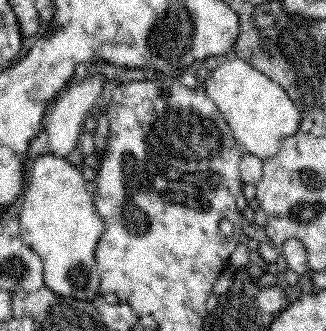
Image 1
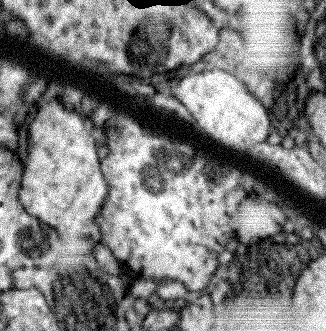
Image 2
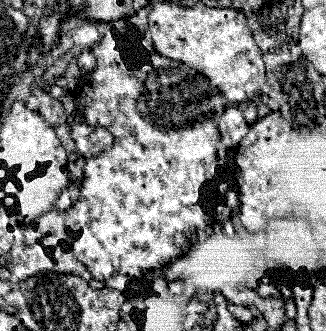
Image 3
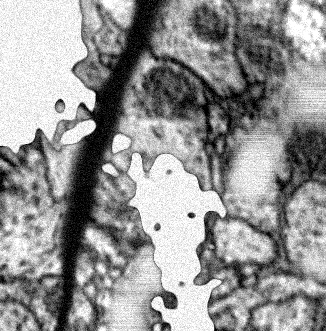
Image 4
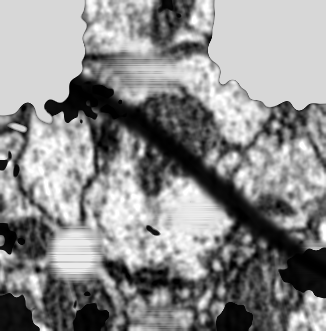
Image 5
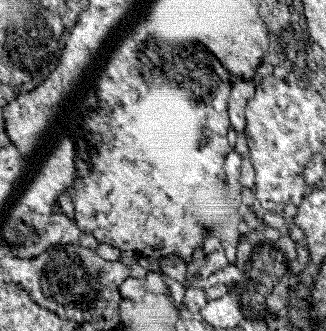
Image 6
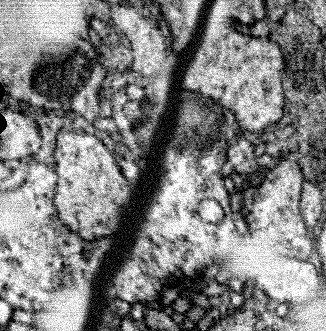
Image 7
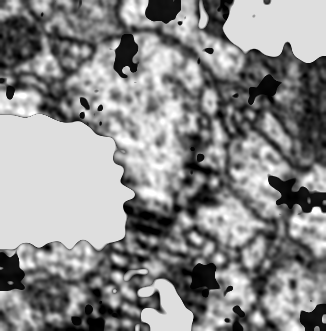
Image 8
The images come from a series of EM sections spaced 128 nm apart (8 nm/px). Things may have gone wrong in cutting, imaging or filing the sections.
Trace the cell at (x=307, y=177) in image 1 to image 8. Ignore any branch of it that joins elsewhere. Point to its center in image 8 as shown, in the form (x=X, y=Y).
(x=259, y=174)

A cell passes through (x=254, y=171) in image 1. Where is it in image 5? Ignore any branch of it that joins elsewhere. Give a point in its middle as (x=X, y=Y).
(x=227, y=164)

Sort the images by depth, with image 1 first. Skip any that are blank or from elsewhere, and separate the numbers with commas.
1, 2, 5, 6, 3, 7, 4, 8

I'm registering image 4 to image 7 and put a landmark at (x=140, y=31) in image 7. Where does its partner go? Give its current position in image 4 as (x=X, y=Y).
(x=114, y=3)

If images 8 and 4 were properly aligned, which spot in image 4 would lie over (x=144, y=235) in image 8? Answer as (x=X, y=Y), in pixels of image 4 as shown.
(x=138, y=241)

